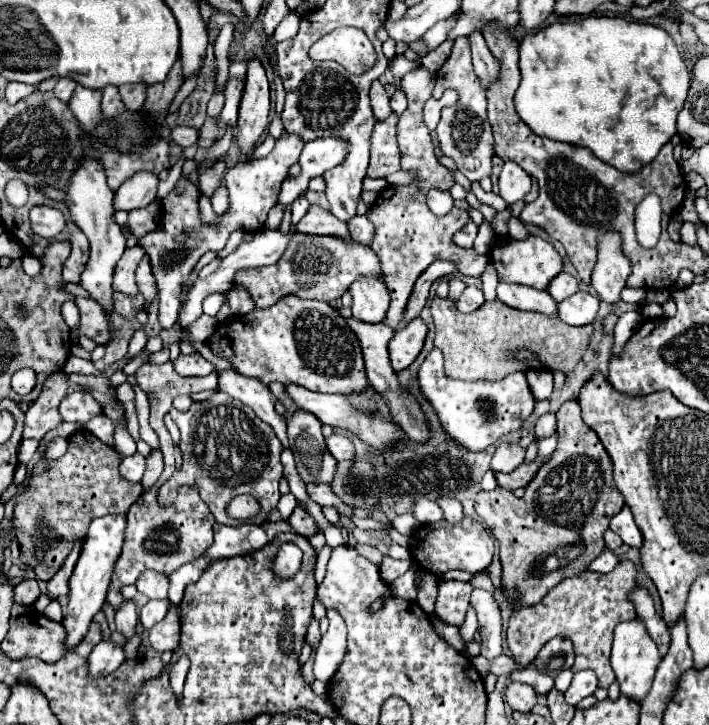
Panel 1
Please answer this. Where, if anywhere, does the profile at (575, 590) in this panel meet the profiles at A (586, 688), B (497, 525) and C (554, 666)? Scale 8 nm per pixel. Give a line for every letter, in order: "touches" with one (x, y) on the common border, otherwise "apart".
A: touches (593, 671)
B: touches (550, 589)
C: touches (563, 637)

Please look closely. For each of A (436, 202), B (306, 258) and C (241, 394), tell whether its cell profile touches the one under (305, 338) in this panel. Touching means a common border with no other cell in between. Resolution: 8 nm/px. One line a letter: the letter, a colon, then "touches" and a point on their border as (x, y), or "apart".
A: apart
B: touches (295, 295)
C: touches (252, 376)

